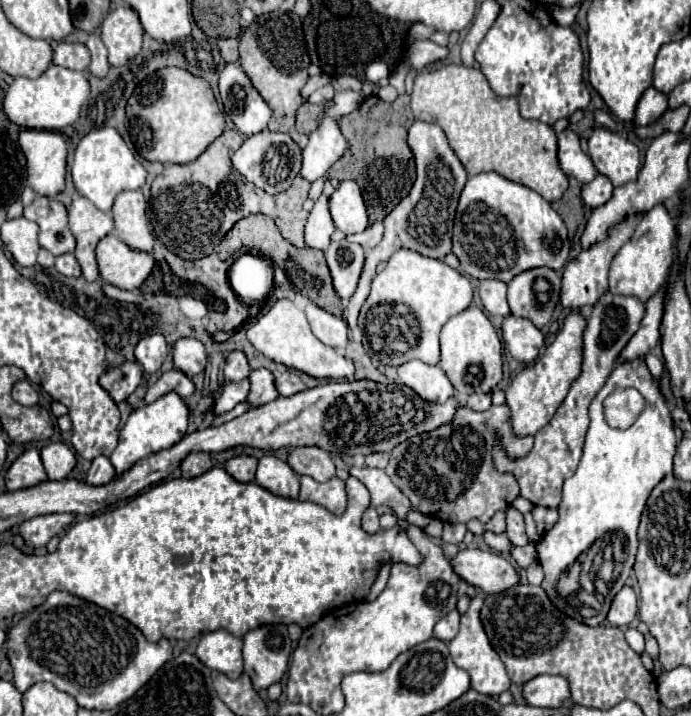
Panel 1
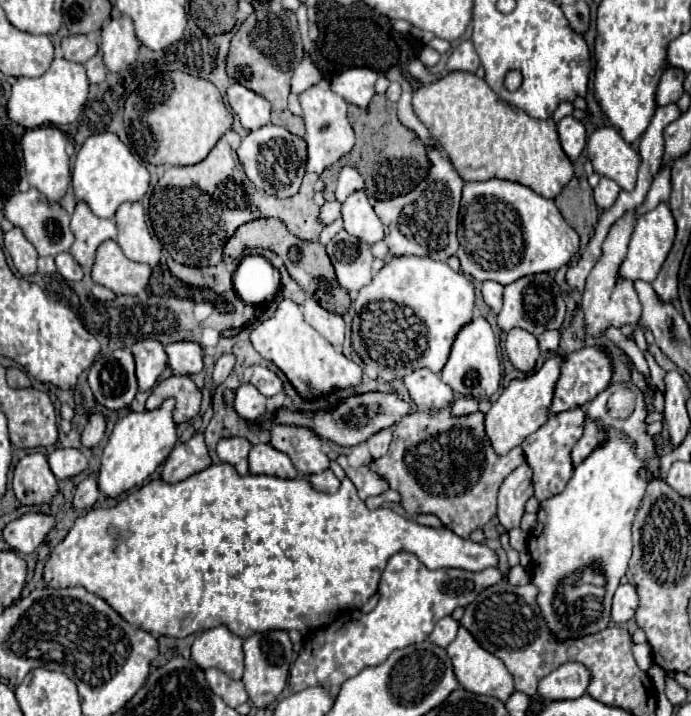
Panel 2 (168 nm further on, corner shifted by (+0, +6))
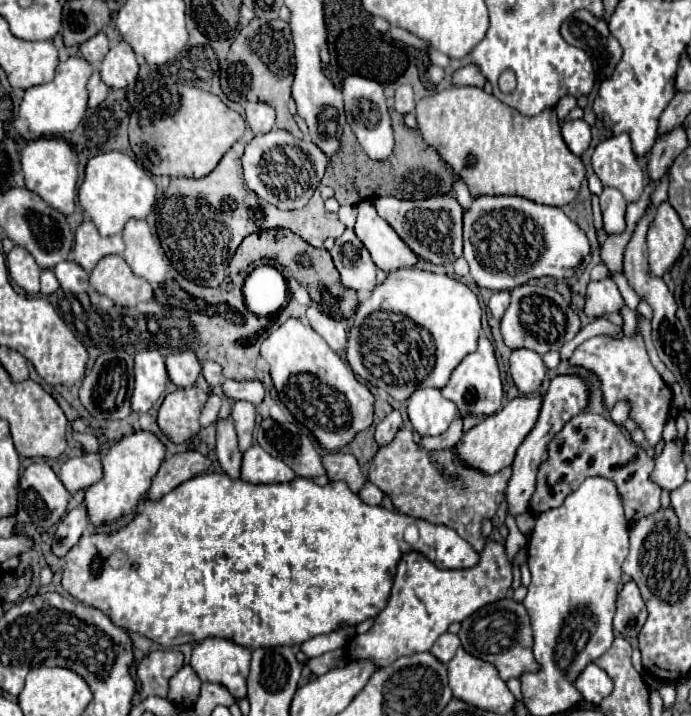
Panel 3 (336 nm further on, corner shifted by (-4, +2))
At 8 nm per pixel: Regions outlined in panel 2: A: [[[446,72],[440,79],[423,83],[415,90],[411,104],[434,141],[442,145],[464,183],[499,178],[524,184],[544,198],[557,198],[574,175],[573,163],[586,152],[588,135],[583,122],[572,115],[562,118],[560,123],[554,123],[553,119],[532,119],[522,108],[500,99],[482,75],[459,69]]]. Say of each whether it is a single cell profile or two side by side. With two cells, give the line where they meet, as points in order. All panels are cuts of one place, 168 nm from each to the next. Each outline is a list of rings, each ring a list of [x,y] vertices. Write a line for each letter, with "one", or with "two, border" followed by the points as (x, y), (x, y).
A: two, border (557, 123), (556, 131), (561, 149), (572, 163)

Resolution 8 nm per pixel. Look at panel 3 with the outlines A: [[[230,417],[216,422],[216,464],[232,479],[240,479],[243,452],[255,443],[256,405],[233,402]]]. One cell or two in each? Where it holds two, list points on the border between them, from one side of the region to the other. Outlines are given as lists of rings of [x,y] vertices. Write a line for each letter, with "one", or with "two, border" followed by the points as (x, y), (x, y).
A: two, border (230, 416), (235, 429), (238, 448), (242, 453)

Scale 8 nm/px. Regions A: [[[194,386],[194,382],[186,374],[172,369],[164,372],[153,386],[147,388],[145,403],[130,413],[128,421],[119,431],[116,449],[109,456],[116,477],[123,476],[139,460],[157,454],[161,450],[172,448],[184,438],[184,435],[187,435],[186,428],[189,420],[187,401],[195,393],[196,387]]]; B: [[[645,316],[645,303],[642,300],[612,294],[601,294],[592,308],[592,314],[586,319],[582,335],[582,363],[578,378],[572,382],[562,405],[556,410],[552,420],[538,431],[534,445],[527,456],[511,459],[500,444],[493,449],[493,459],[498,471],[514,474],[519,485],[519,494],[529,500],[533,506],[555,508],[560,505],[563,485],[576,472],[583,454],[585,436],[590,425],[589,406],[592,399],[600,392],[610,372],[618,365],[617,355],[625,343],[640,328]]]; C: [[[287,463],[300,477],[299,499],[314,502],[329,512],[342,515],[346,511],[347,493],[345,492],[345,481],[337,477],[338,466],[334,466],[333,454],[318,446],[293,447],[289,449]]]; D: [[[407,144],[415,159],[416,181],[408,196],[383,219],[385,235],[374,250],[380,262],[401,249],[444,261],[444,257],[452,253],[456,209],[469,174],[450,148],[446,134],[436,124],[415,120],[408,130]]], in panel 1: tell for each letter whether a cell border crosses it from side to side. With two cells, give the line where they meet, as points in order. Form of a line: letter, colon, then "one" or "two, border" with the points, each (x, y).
A: two, border (186, 401), (177, 393), (168, 392), (153, 402), (144, 404)
B: one
C: two, border (301, 475), (310, 475), (322, 482), (327, 481), (331, 477), (336, 477)
D: one

